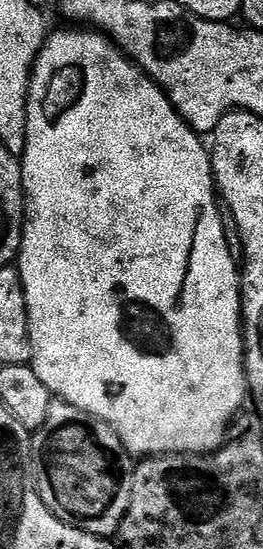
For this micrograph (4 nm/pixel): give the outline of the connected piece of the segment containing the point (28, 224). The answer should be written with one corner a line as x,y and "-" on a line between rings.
69,28
69,29
73,29
73,30
61,30
61,31
59,31
59,32
58,32
58,34
53,34
53,33
50,33
50,34
49,34
49,35
48,35
48,37
46,37
46,39
45,39
45,43
43,43
43,44
42,44
42,45
41,45
41,51
40,51
40,52
38,52
38,53
37,53
37,58
36,58
36,59
35,59
35,60
34,60
34,61
33,61
33,77
32,77
32,78
30,78
30,79
29,79
29,99
28,99
28,100
27,100
27,128
26,128
26,129
25,129
25,153
24,153
24,154
22,154
22,155
20,155
20,158
19,158
19,161
20,161
20,163
21,163
21,175
22,175
22,176
23,176
23,188
24,188
24,189
25,189
25,229
24,229
24,230
22,230
22,232
21,232
21,249
20,249
20,251
19,251
19,269
20,269
20,272
21,272
21,283
22,283
22,284
23,284
23,288
24,288
24,289
25,289
25,303
26,303
26,304
27,304
27,320
28,320
28,321
29,321
29,343
30,343
30,344
31,344
31,352
32,352
32,353
33,353
33,356
32,356
32,359
31,359
31,365
32,365
32,368
33,368
33,371
34,371
34,372
35,372
35,376
39,376
39,380
43,380
43,384
47,384
47,388
48,388
48,389
49,389
49,393
50,393
50,395
53,395
53,396
56,396
56,397
57,397
57,398
58,398
58,399
60,399
60,401
62,401
62,402
69,402
69,403
71,403
71,404
72,404
72,405
73,405
73,406
74,406
74,407
75,407
75,408
79,408
79,409
80,409
80,410
82,410
82,411
83,411
83,412
87,412
87,413
88,413
88,414
93,414
93,415
95,415
95,416
96,416
96,417
97,417
97,418
102,418
102,420
103,420
103,421
105,421
105,422
106,422
106,423
107,423
107,425
108,425
108,426
109,426
109,427
111,427
111,428
112,428
112,430
114,430
114,431
115,431
115,432
116,432
116,433
117,433
117,434
118,434
118,436
119,436
119,437
120,437
120,438
121,438
121,445
122,445
122,447
124,447
124,449
125,449
125,450
126,450
126,451
129,451
129,450
134,450
134,452
135,452
135,453
137,453
137,456
141,456
141,455
144,455
144,454
145,454
145,453
148,453
148,452
150,452
150,453
151,453
151,454
152,454
152,455
155,455
155,456
161,456
161,455
164,455
164,454
165,454
165,453
166,453
166,452
195,452
195,451
198,451
198,450
199,450
199,449
200,449
200,448
201,448
201,447
204,447
204,446
201,446
201,445
203,445
203,444
204,444
204,442
209,442
209,441
211,441
211,440
212,440
212,438
213,438
213,437
215,437
215,436
216,436
216,435
217,435
217,434
218,434
218,433
219,433
219,432
220,432
220,430
221,430
221,428
222,428
222,426
223,426
223,424
224,424
224,423
225,423
225,422
226,422
226,421
227,421
227,420
229,420
229,419
231,419
231,418
232,418
232,416
233,416
233,413
235,413
235,412
236,412
236,410
237,410
237,408
238,408
238,407
239,407
239,406
240,406
240,405
241,405
241,404
242,404
242,403
243,403
243,402
244,402
244,400
245,400
245,402
246,402
246,400
247,400
247,383
246,383
246,381
245,381
245,336
244,336
244,333
243,333
243,323
242,323
242,320
241,320
241,276
240,276
240,273
239,273
239,262
238,262
238,259
237,259
237,258
236,258
236,257
233,257
233,255
232,255
232,254
231,254
231,248
229,248
229,247
228,247
228,246
227,246
227,239
226,239
226,237
225,237
225,235
224,235
224,232
223,232
223,225
222,225
222,221
221,221
221,220
220,220
220,208
219,208
219,194
218,194
218,191
217,191
217,190
216,190
216,189
215,189
215,179
214,179
214,177
213,177
213,164
212,164
212,161
211,161
211,154
210,154
210,151
209,151
209,150
208,150
208,149
207,149
207,146
206,146
206,143
205,143
205,146
204,146
204,144
203,144
203,143
201,143
201,142
204,142
204,141
202,141
202,139
201,139
201,138
200,138
200,137
199,137
199,135
198,135
198,133
197,133
197,131
195,131
195,130
193,130
193,129
191,129
191,128
190,128
190,127
189,127
189,125
187,125
187,123
186,123
186,122
185,122
185,121
184,121
184,120
183,120
183,119
182,119
182,118
181,118
181,116
180,116
180,114
178,114
178,113
177,113
177,110
176,110
176,109
175,109
175,107
174,107
174,106
173,106
173,105
172,105
172,104
171,104
171,100
170,100
170,99
169,99
169,97
168,97
168,96
167,96
167,95
166,95
166,94
164,94
164,93
163,93
163,91
161,91
161,88
160,88
160,86
158,86
158,85
157,85
157,83
156,83
156,82
154,82
154,81
153,81
153,79
152,79
152,78
150,78
150,77
149,77
149,75
148,75
148,74
146,74
146,73
145,73
145,71
144,71
144,70
142,70
142,69
141,69
141,67
140,67
140,66
138,66
138,65
137,65
137,63
136,63
136,62
134,62
134,61
133,61
133,59
132,59
132,58
130,58
130,57
128,57
128,56
126,56
126,55
125,55
125,54
124,54
124,53
122,53
122,51
121,51
121,50
120,50
120,49
119,49
119,47
118,47
118,45
117,45
117,43
116,43
116,42
114,42
114,41
113,41
113,39
112,39
112,38
110,38
110,37
108,37
108,36
106,36
106,35
104,35
104,34
102,34
102,33
100,33
100,32
98,32
98,31
97,31
97,30
96,30
96,29
93,29
93,28

